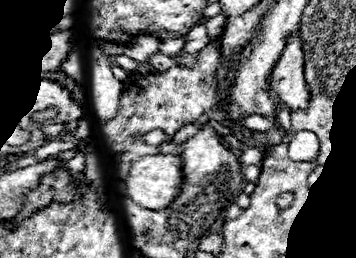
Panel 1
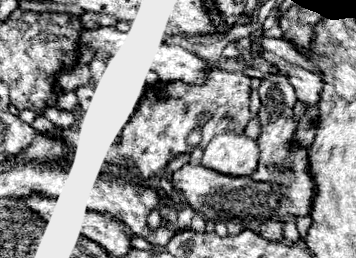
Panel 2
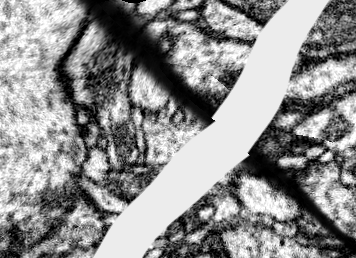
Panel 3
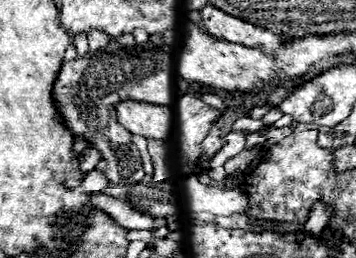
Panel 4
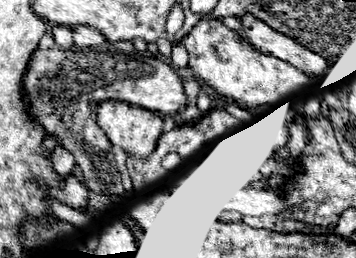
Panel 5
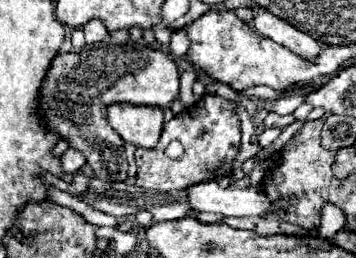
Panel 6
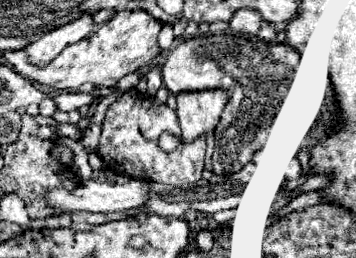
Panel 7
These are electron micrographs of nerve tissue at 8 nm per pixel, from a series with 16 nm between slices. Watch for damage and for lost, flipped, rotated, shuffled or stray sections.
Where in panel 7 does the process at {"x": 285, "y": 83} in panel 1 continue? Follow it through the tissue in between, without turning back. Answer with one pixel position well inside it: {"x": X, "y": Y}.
{"x": 42, "y": 51}

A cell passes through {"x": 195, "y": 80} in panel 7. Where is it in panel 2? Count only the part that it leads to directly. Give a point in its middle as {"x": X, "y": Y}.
{"x": 279, "y": 188}

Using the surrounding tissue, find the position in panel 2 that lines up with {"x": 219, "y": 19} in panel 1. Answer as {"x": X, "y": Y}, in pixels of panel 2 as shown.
{"x": 38, "y": 125}

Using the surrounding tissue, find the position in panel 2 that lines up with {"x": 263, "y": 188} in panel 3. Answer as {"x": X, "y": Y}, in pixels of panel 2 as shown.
{"x": 164, "y": 68}

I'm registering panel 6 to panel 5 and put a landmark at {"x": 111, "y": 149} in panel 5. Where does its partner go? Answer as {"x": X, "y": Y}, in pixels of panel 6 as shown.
{"x": 121, "y": 143}

